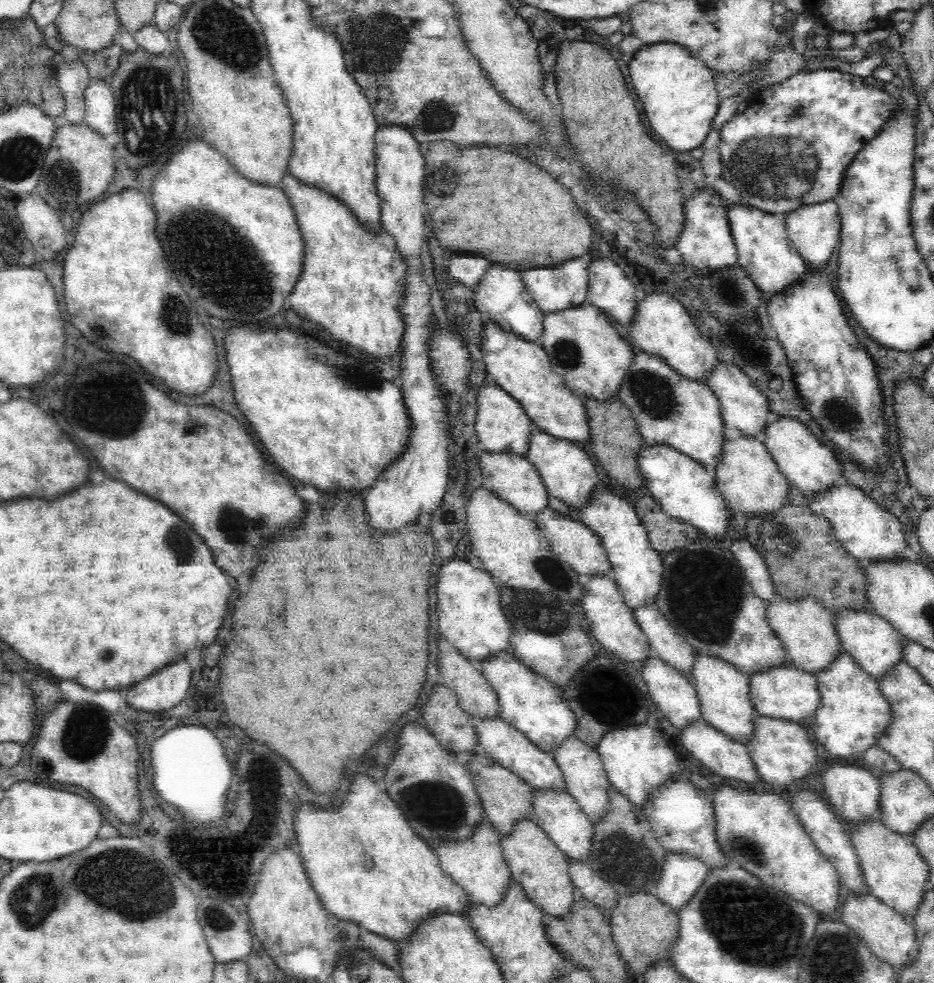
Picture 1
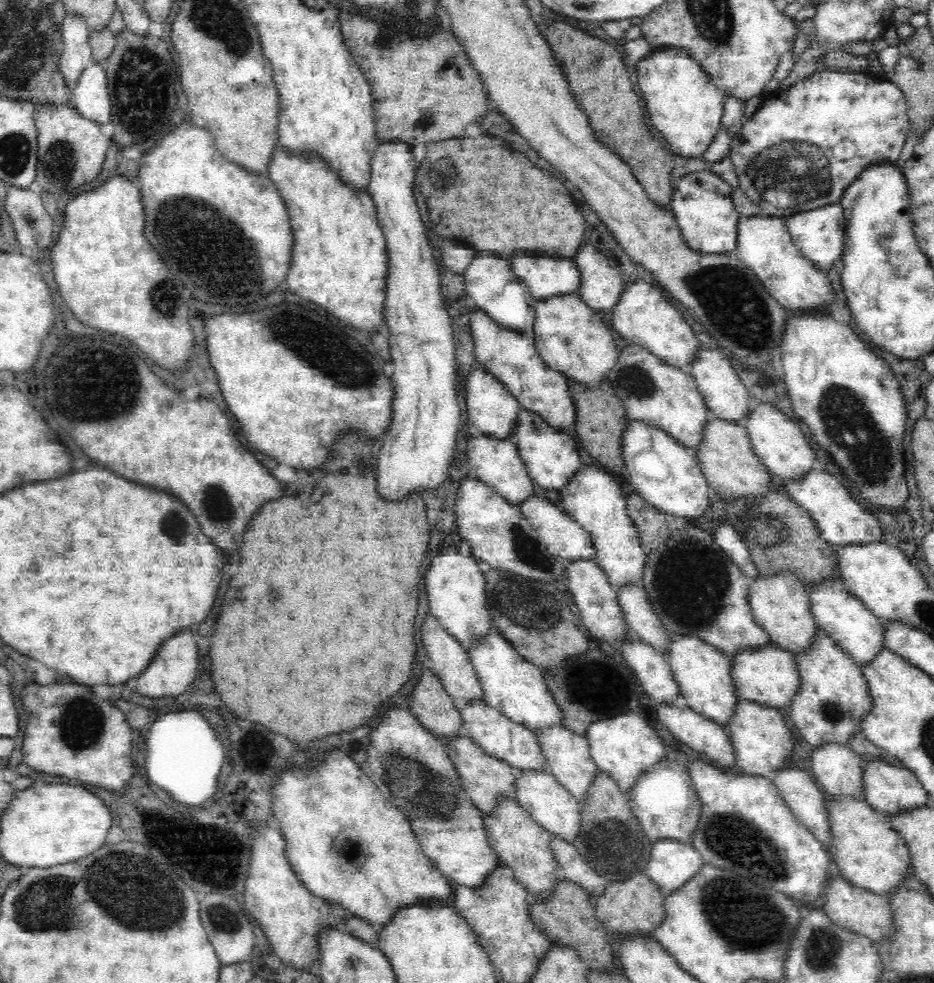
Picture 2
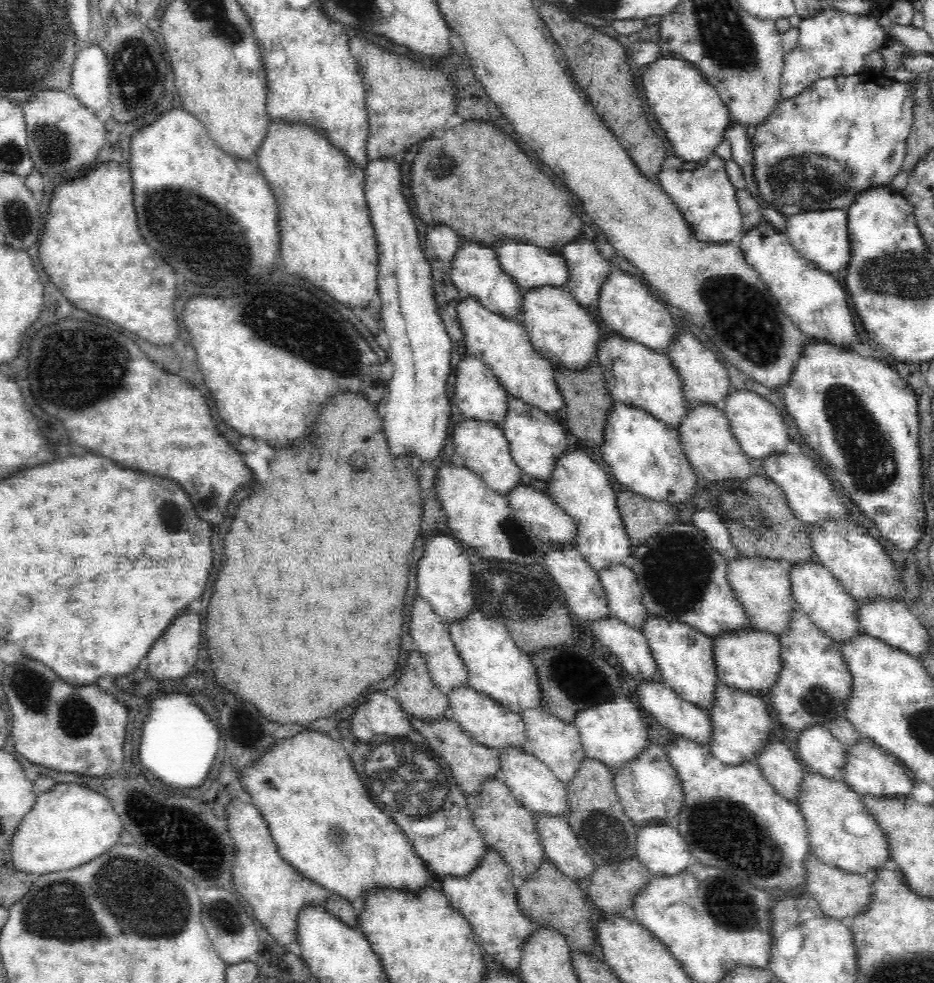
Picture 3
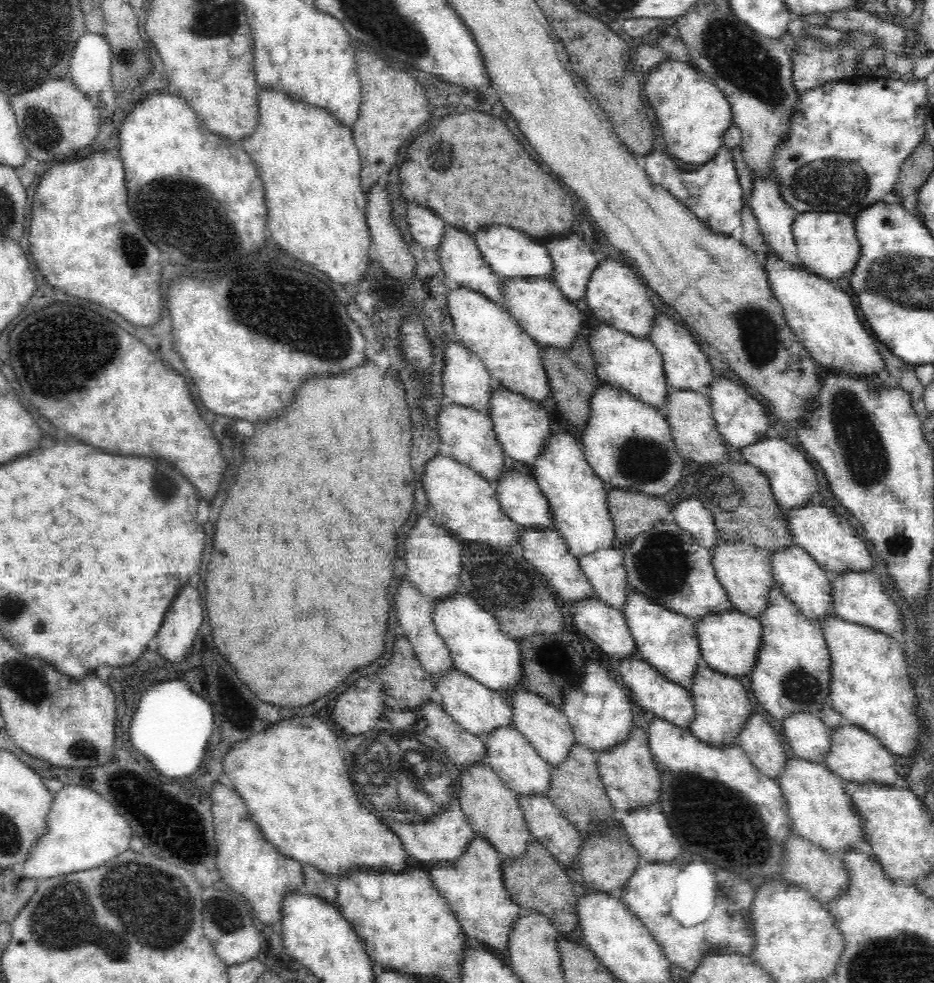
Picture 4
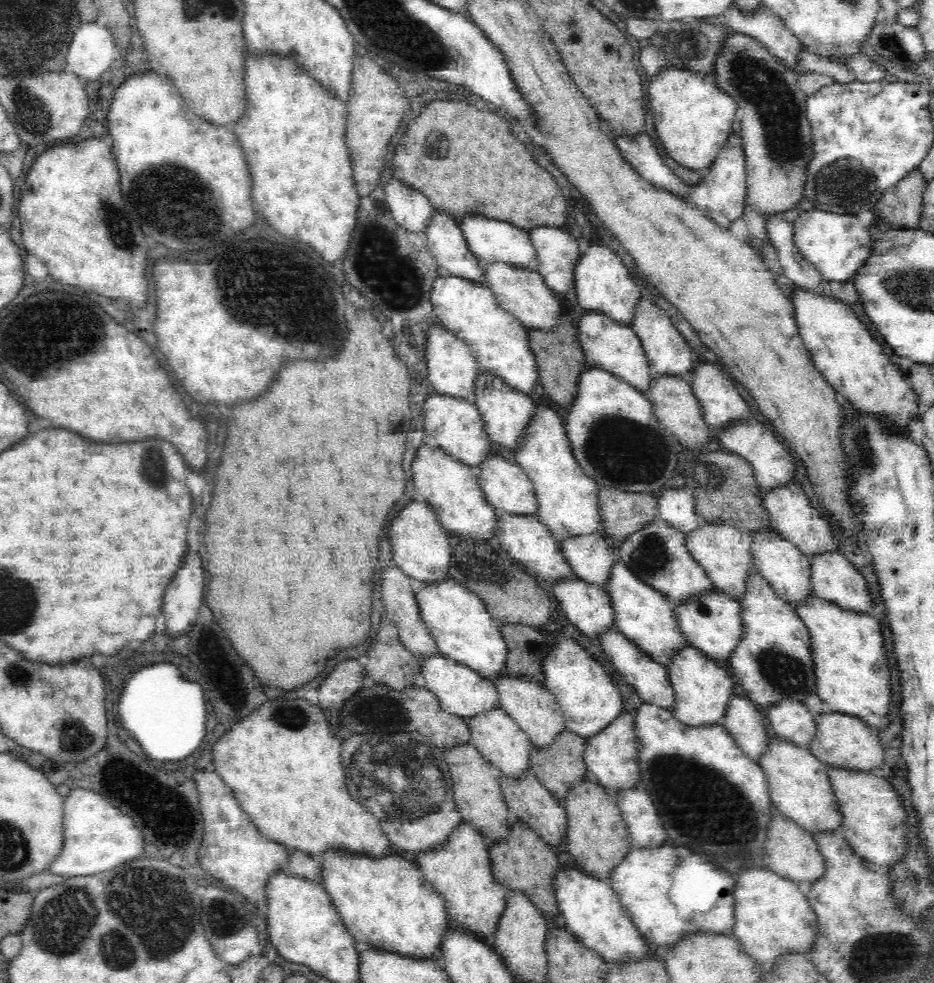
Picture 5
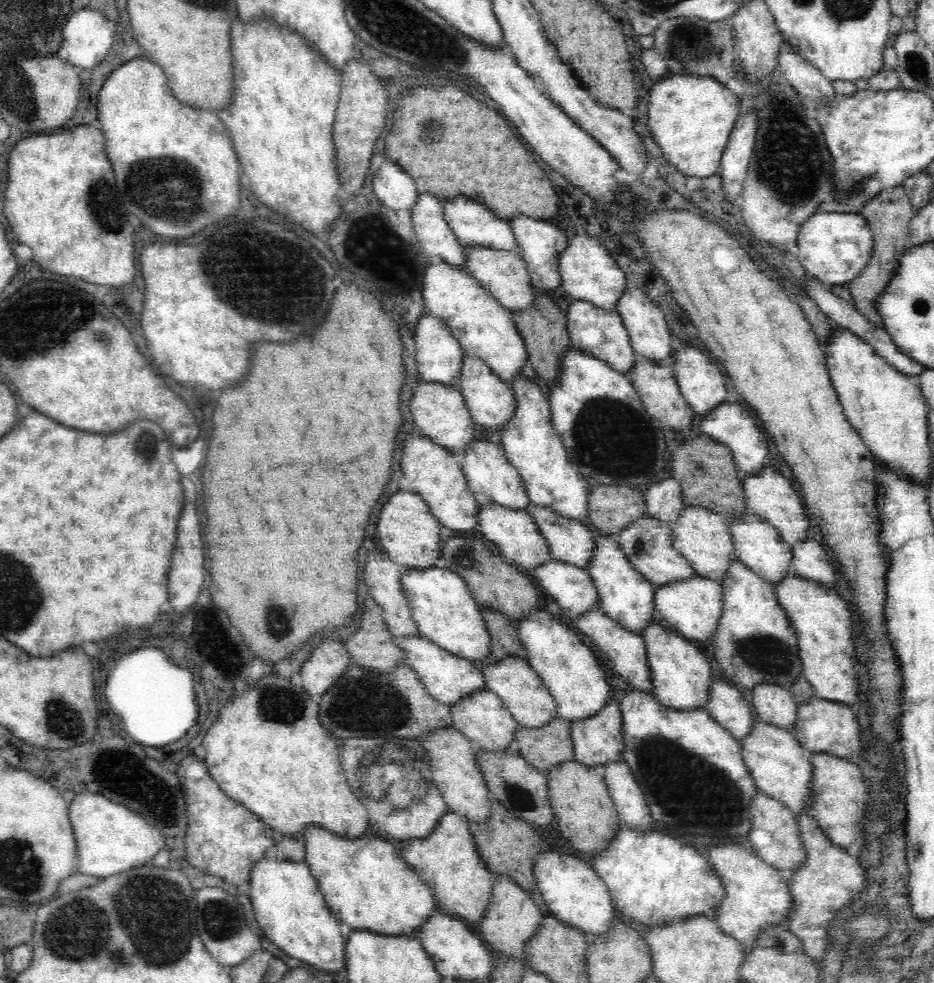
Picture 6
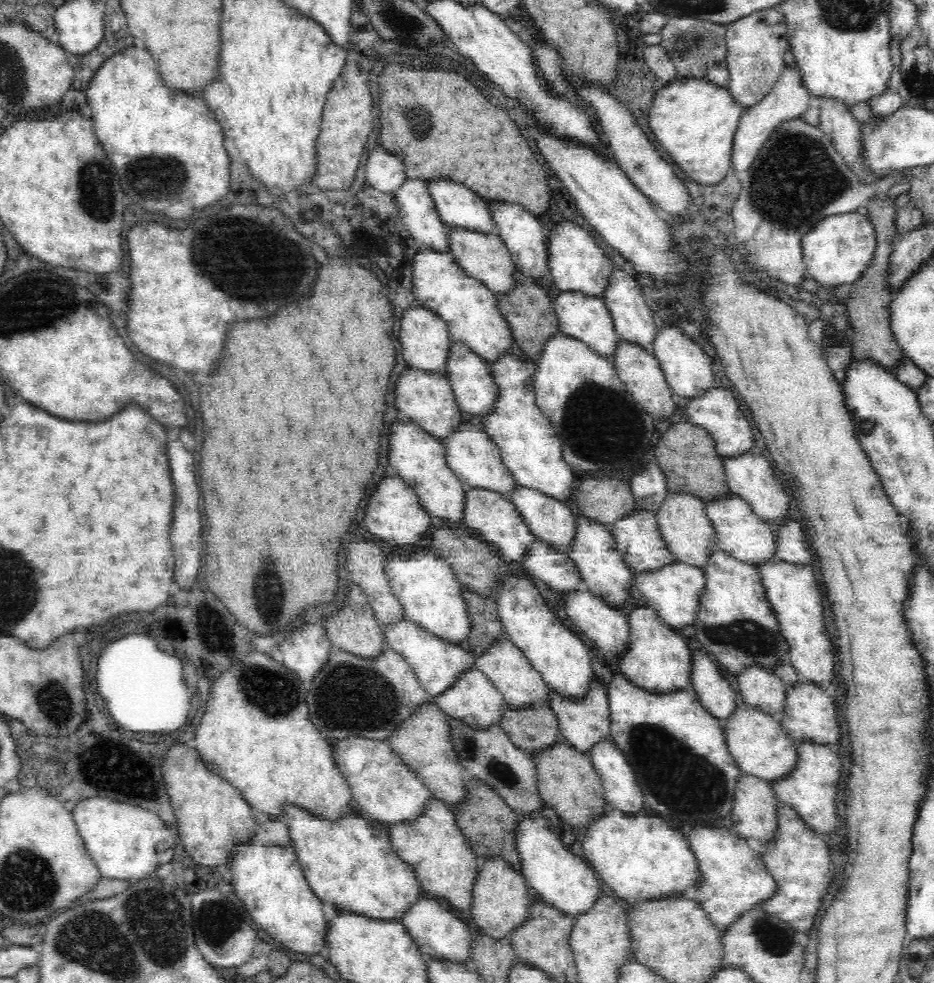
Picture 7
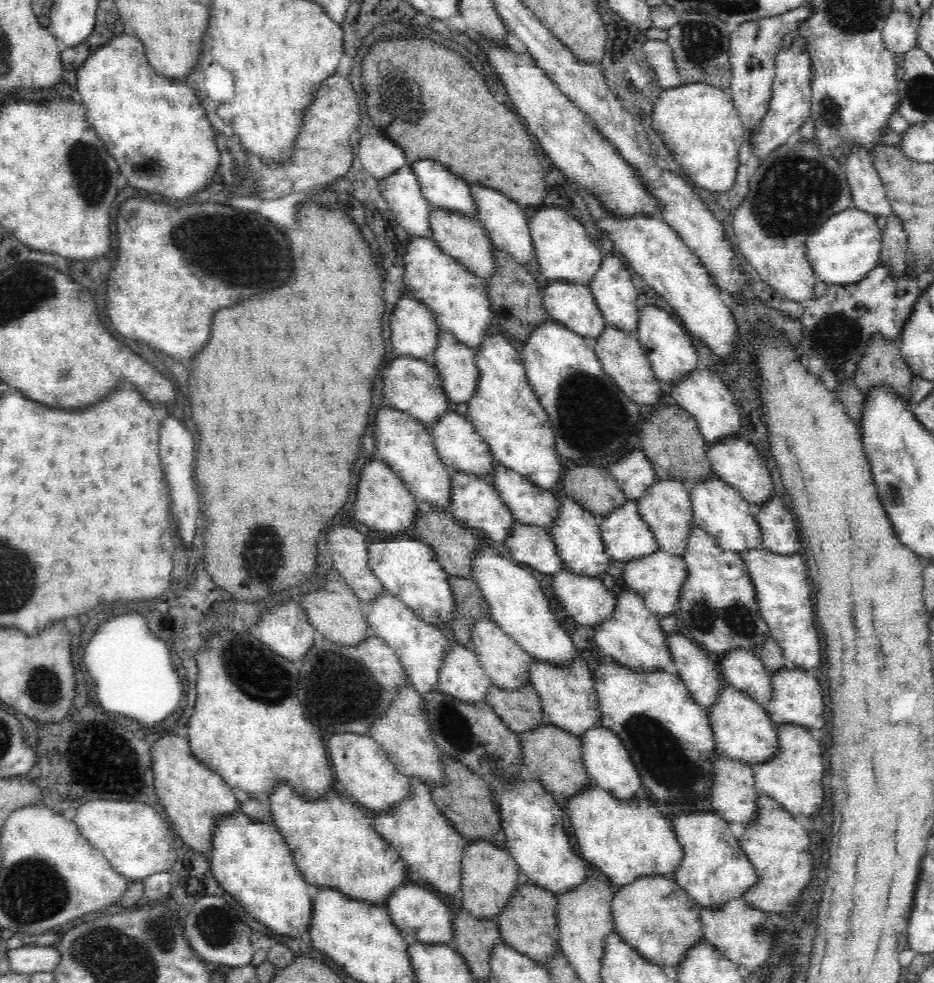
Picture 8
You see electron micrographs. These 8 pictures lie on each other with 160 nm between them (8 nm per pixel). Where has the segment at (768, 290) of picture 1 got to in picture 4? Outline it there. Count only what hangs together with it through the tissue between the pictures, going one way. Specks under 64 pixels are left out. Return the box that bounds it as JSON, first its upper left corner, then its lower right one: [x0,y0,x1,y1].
[764,250,890,380]

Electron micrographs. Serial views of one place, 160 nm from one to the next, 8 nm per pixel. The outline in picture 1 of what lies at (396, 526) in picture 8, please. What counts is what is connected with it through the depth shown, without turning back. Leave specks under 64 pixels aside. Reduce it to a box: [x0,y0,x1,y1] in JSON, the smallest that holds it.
[436,560,510,662]

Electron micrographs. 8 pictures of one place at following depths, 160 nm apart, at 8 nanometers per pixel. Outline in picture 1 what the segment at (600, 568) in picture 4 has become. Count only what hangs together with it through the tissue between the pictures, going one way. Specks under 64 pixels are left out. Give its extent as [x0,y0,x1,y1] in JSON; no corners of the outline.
[631,604,695,674]

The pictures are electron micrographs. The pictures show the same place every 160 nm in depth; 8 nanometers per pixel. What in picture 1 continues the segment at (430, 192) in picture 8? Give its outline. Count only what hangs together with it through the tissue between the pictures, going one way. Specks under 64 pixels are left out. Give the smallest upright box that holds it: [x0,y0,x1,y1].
[522,258,588,312]

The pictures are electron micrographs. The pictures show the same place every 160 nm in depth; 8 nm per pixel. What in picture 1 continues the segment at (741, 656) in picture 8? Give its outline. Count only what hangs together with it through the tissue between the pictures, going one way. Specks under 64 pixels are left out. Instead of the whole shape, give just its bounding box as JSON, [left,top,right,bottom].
[822,762,880,822]

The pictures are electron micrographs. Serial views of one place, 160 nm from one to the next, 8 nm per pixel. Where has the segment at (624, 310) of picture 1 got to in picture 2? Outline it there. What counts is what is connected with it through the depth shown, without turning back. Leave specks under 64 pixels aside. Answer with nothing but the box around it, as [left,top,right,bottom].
[573,244,627,312]

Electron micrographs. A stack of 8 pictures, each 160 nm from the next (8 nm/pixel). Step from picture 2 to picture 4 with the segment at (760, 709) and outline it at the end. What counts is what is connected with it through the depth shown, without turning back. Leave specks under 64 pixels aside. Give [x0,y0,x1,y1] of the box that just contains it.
[688,658,752,747]

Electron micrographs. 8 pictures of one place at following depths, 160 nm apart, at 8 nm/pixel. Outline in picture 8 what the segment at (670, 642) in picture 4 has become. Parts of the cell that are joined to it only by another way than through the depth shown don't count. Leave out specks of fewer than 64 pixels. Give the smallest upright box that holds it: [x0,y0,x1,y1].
[547,494,609,576]

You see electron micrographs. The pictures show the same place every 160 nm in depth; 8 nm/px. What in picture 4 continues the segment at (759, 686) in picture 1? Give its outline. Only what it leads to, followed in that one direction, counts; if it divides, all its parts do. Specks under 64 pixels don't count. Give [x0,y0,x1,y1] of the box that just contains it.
[692,607,761,678]

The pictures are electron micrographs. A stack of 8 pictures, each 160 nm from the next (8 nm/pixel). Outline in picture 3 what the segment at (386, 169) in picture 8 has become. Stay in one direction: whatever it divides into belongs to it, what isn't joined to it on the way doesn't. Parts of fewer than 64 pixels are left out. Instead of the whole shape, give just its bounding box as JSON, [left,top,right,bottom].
[419,224,460,262]

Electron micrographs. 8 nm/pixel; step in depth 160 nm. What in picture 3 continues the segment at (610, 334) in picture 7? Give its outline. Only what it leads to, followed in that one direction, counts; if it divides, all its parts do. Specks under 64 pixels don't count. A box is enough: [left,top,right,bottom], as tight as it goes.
[595,332,689,428]

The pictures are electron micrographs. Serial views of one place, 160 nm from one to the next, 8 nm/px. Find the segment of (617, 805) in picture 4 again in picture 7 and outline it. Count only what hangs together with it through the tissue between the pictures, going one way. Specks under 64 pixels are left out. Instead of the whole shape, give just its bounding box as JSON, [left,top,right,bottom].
[547,676,610,752]

